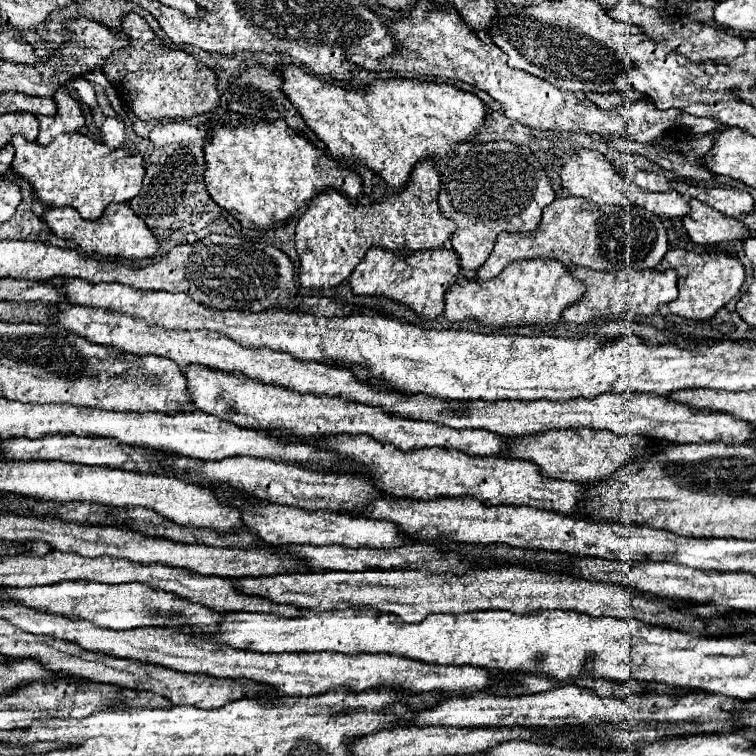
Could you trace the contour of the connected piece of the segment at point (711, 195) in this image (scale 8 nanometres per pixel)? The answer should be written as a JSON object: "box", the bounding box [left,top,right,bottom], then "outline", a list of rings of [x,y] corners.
{"box":[692,187,754,219],"outline":[[[692,187],[692,193],[698,201],[702,201],[734,219],[740,219],[742,215],[754,211],[754,199],[746,191],[722,189],[722,187],[714,187],[714,189]]]}

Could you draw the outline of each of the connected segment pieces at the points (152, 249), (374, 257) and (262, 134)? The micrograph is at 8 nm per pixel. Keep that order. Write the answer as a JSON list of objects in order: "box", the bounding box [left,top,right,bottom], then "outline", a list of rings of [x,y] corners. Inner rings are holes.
[{"box":[42,203,158,259],"outline":[[[112,203],[104,209],[102,217],[98,221],[84,221],[76,209],[70,205],[64,207],[52,207],[46,209],[42,219],[48,223],[48,227],[66,241],[74,241],[82,251],[86,253],[98,253],[104,257],[124,257],[124,259],[148,259],[154,257],[158,251],[158,241],[146,227],[146,223],[134,215],[134,211],[126,203]]]},{"box":[350,247,458,319],"outline":[[[372,247],[350,275],[350,287],[356,295],[384,295],[412,307],[422,319],[436,319],[444,311],[444,293],[458,281],[458,273],[458,255],[446,247],[414,253]]]},{"box":[204,119,362,229],"outline":[[[284,119],[248,121],[238,125],[216,123],[210,129],[210,139],[204,143],[204,159],[206,159],[204,183],[210,197],[228,213],[232,213],[242,223],[242,227],[248,229],[270,229],[274,223],[286,221],[290,215],[300,215],[304,207],[312,201],[312,197],[318,195],[320,191],[336,189],[342,191],[352,201],[356,201],[362,191],[362,179],[356,171],[340,165],[338,161],[322,153],[322,149],[314,147],[306,137],[290,129]]]}]

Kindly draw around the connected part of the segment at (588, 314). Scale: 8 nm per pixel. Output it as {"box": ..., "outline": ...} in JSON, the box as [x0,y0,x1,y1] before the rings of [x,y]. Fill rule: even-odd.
{"box":[562,267,678,323],"outline":[[[572,267],[572,275],[586,285],[586,293],[574,305],[568,305],[562,313],[562,319],[568,323],[588,323],[598,317],[618,317],[622,313],[636,315],[654,315],[658,305],[670,303],[678,297],[676,271],[656,271],[656,269],[620,269],[620,271],[592,271],[586,267]]]}

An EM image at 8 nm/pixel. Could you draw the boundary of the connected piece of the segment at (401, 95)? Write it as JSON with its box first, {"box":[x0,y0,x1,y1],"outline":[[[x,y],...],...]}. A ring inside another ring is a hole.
{"box":[280,63,486,189],"outline":[[[284,63],[280,67],[280,75],[284,77],[280,87],[282,93],[286,93],[290,103],[298,109],[306,125],[314,129],[318,139],[326,143],[328,151],[334,157],[346,157],[350,161],[360,161],[368,165],[392,189],[400,189],[408,183],[410,173],[420,159],[426,157],[438,159],[448,155],[454,149],[454,145],[472,139],[482,129],[484,123],[484,113],[486,113],[484,103],[474,93],[460,91],[448,83],[422,83],[416,79],[396,77],[396,79],[374,79],[372,83],[360,89],[344,89],[340,85],[326,83],[302,71],[294,63]]]}

